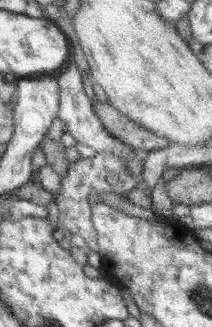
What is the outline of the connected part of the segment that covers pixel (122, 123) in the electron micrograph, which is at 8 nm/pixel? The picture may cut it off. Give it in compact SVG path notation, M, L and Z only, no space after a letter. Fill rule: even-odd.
M97 99L96 102L93 102L93 109L96 116L101 118L104 128L114 138L121 140L142 154L151 150L164 148L172 143L167 138L158 136L146 130L146 128L140 126L137 122L130 120L108 101L101 102Z

